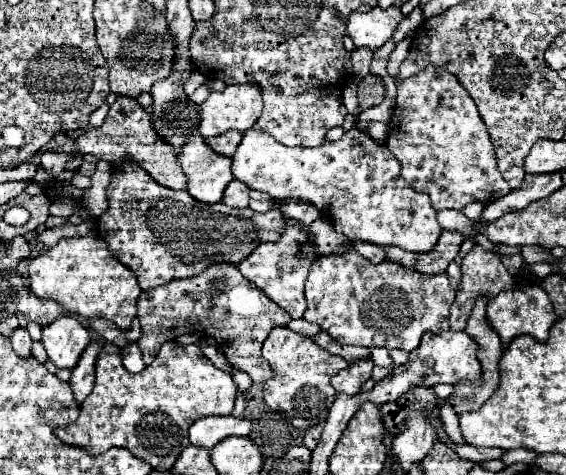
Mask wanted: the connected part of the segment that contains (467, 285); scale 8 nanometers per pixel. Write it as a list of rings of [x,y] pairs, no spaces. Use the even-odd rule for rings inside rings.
[[[476,245],[476,247],[462,259],[462,281],[460,281],[456,299],[454,299],[452,309],[450,309],[450,327],[452,327],[454,331],[462,331],[462,329],[466,327],[476,299],[478,299],[478,297],[492,299],[492,297],[496,297],[496,295],[498,295],[500,291],[504,291],[504,289],[514,289],[514,279],[512,279],[512,275],[506,271],[506,267],[502,265],[502,261],[500,261],[500,257],[498,257],[496,253],[484,251],[480,245]]]

